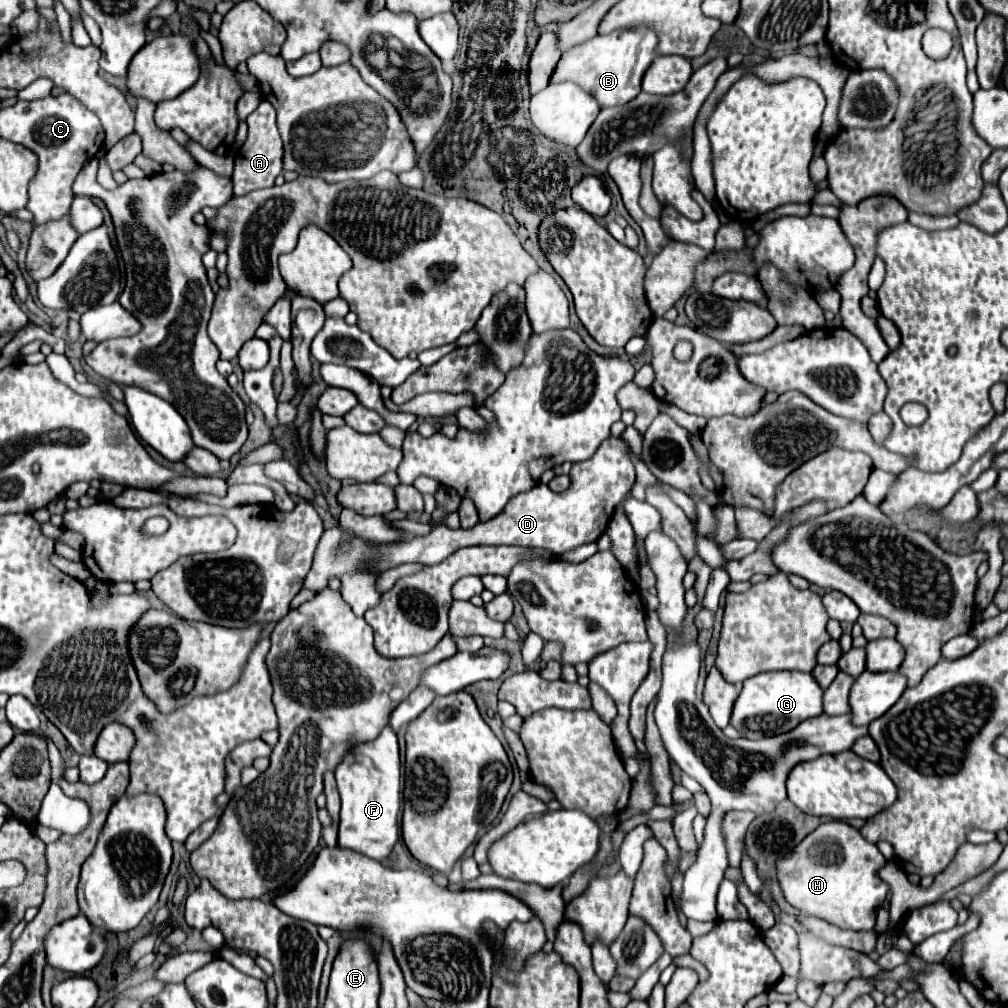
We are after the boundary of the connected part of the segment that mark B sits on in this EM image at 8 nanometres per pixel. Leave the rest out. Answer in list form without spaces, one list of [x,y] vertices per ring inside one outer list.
[[[627,28],[605,36],[593,36],[585,44],[579,44],[561,56],[561,62],[557,62],[557,68],[553,70],[551,82],[575,82],[579,88],[589,92],[601,108],[627,104],[639,94],[641,78],[655,58],[655,48],[657,36],[649,28]]]

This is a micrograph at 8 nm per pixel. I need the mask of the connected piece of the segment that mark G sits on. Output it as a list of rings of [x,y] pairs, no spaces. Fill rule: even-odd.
[[[763,672],[743,682],[743,690],[737,696],[737,704],[733,704],[729,724],[745,738],[761,738],[761,732],[767,736],[785,734],[803,720],[823,714],[821,700],[823,690],[807,672]]]

